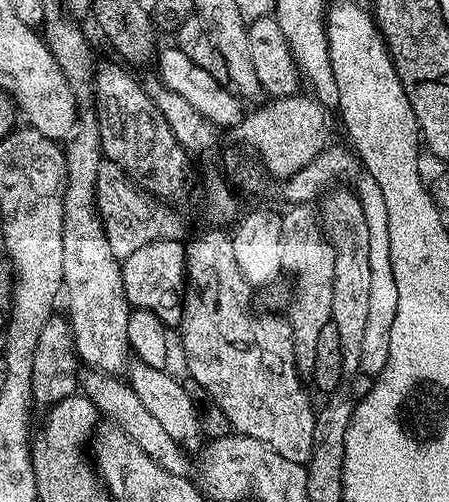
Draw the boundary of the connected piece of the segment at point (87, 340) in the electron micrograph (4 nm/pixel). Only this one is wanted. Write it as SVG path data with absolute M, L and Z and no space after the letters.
M81 111L75 132L66 144L64 154L68 185L64 199L64 217L62 218L62 274L64 275L63 291L68 292L68 312L66 319L72 326L72 340L76 343L76 355L88 363L89 369L119 377L130 363L128 347L128 318L130 305L126 290L122 286L121 261L110 250L110 242L104 233L103 222L97 215L96 183L98 168L102 161L100 150L100 123L96 120L95 111Z

